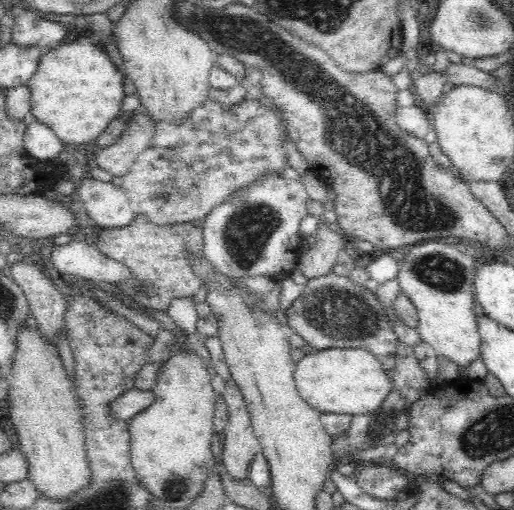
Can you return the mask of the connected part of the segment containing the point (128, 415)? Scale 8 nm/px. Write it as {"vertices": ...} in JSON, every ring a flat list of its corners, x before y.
{"vertices":[[128,389,107,404,107,414,114,420,128,421,140,414,152,401,153,394,149,390]]}

